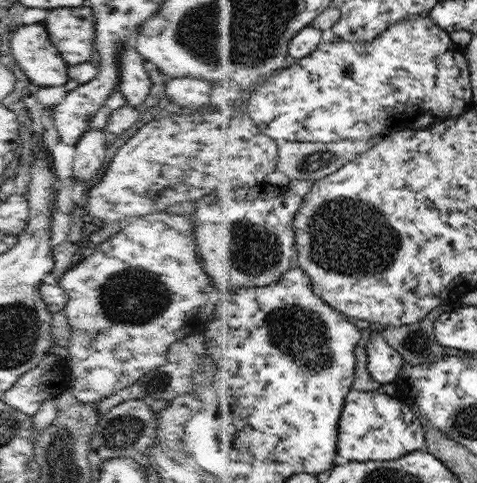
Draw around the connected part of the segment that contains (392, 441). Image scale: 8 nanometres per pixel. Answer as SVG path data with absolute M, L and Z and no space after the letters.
M354 389L347 396L340 421L339 457L347 462L387 461L428 446L427 430L410 403L390 394Z

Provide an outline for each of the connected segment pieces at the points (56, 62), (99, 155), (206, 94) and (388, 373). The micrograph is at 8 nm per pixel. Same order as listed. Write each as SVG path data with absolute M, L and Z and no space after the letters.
M42 24L22 26L12 38L12 54L32 84L62 86L67 82L69 65L50 42Z
M89 129L75 144L75 155L72 164L72 178L76 182L88 182L98 174L108 147L104 130Z
M180 77L168 79L165 82L165 95L171 98L172 103L180 104L182 108L194 106L194 108L204 108L211 102L211 90L215 82L204 79L193 79L192 77Z
M373 333L367 344L369 369L372 376L382 384L393 383L403 374L407 362L403 354L396 350L380 333Z

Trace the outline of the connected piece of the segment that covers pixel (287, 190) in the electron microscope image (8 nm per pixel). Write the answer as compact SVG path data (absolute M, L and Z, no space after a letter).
M272 184L258 185L254 189L217 189L214 193L195 202L193 220L194 242L203 262L204 270L210 275L217 289L227 291L242 287L263 287L278 282L284 273L296 266L298 241L294 223L296 215L302 211L305 198L293 192L290 186L280 187Z

